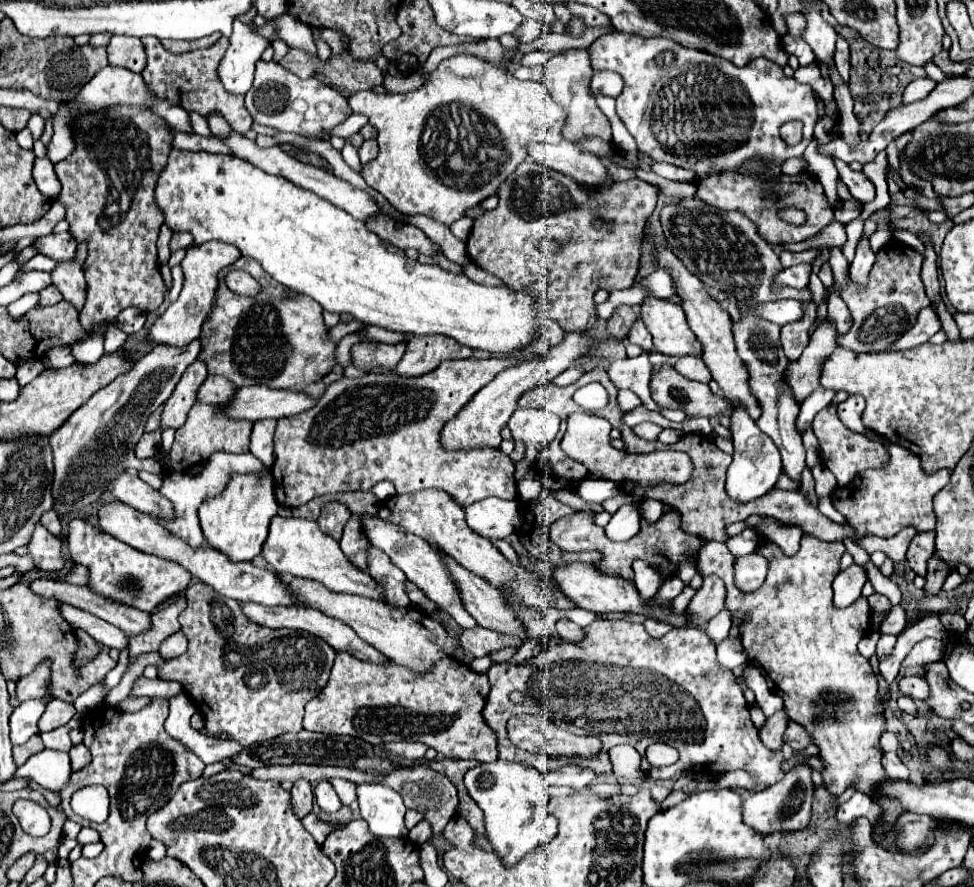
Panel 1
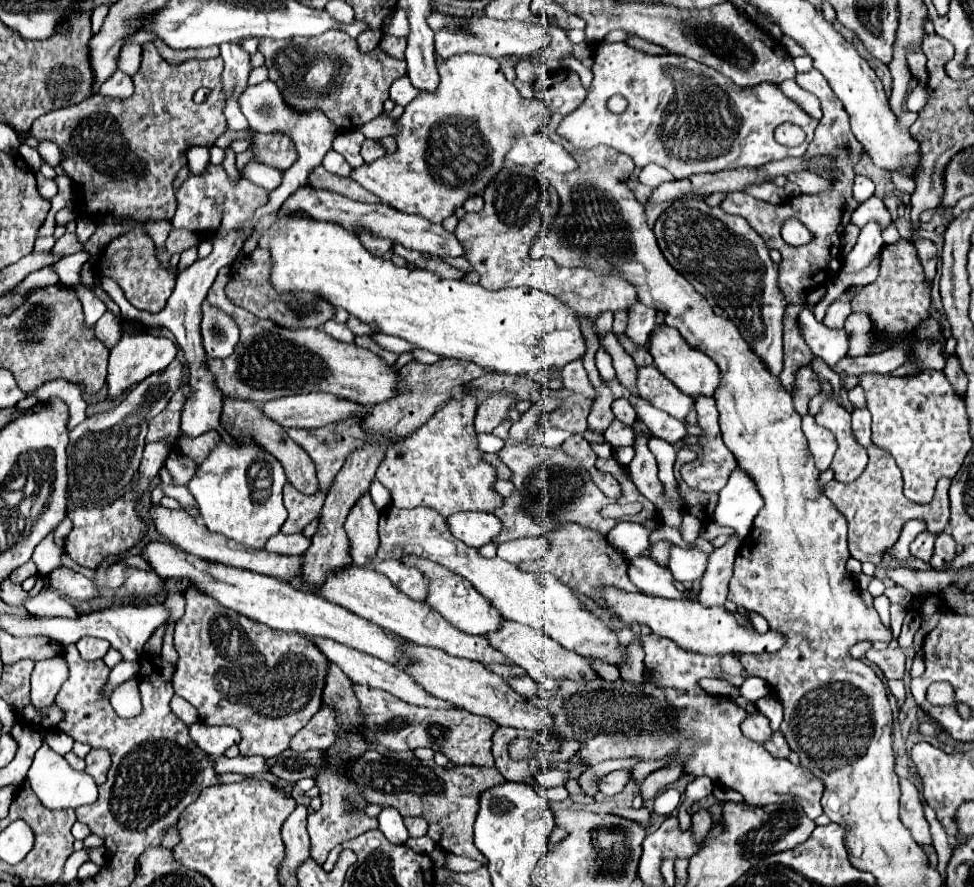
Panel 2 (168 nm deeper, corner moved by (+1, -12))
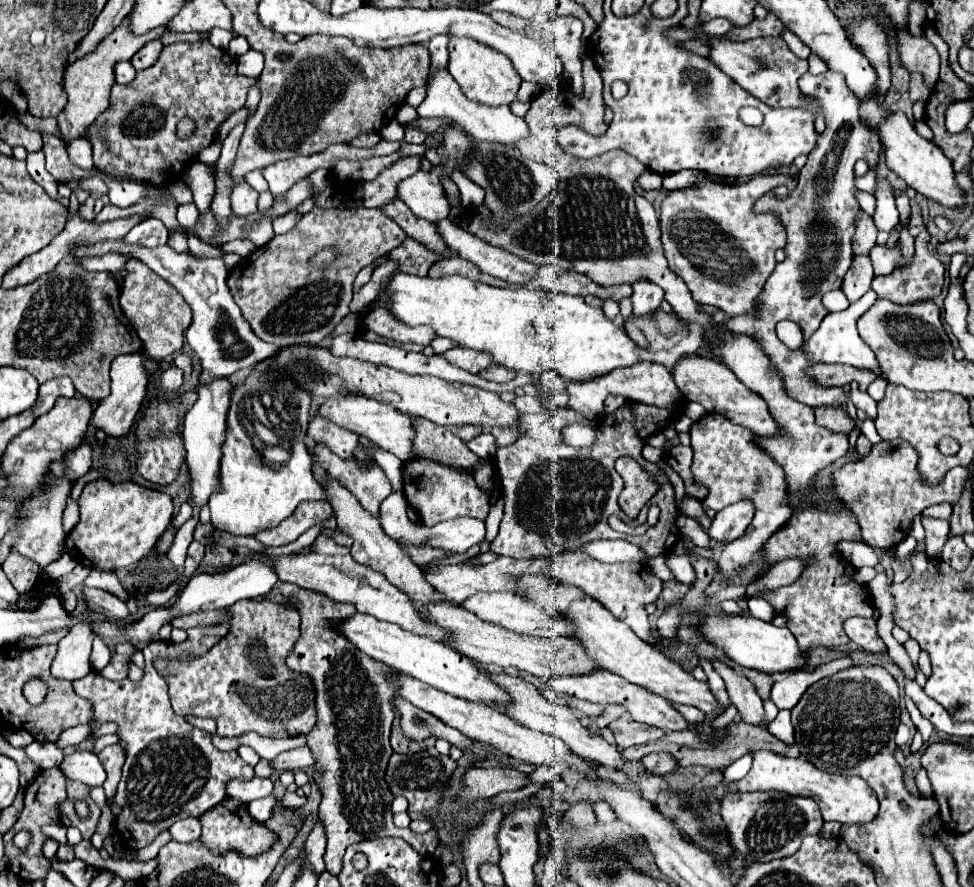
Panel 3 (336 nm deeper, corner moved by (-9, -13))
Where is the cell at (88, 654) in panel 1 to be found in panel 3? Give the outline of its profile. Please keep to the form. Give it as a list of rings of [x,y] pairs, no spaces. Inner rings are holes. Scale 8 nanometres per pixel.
[[[229,624],[195,626],[187,630],[187,640],[181,644],[171,640],[155,640],[147,644],[143,678],[139,682],[131,682],[129,678],[111,682],[99,672],[91,672],[85,678],[75,680],[75,692],[95,704],[95,720],[91,722],[93,730],[103,722],[117,722],[117,736],[127,742],[127,764],[123,766],[123,776],[113,804],[123,808],[115,822],[117,832],[123,842],[129,842],[135,848],[149,846],[157,834],[167,830],[173,822],[187,816],[199,816],[219,804],[225,798],[225,786],[229,780],[253,778],[253,766],[245,764],[237,750],[217,750],[211,744],[211,734],[191,726],[185,718],[175,716],[167,694],[167,680],[163,680],[153,668],[155,658],[183,658],[187,654],[207,652],[229,630]]]

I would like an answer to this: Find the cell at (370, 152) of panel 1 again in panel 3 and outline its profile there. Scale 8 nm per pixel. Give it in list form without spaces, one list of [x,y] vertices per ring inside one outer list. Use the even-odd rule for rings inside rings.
[[[361,134],[361,136],[357,136],[355,140],[351,140],[347,144],[355,146],[355,148],[373,148],[379,140],[381,140],[379,134]]]

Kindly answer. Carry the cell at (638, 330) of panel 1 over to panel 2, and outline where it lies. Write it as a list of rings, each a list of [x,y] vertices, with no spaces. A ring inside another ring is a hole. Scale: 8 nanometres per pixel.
[[[639,301],[629,309],[629,325],[627,325],[625,335],[637,347],[645,347],[647,345],[647,339],[649,339],[651,331],[655,329],[655,315],[657,315],[655,309],[645,307]]]

